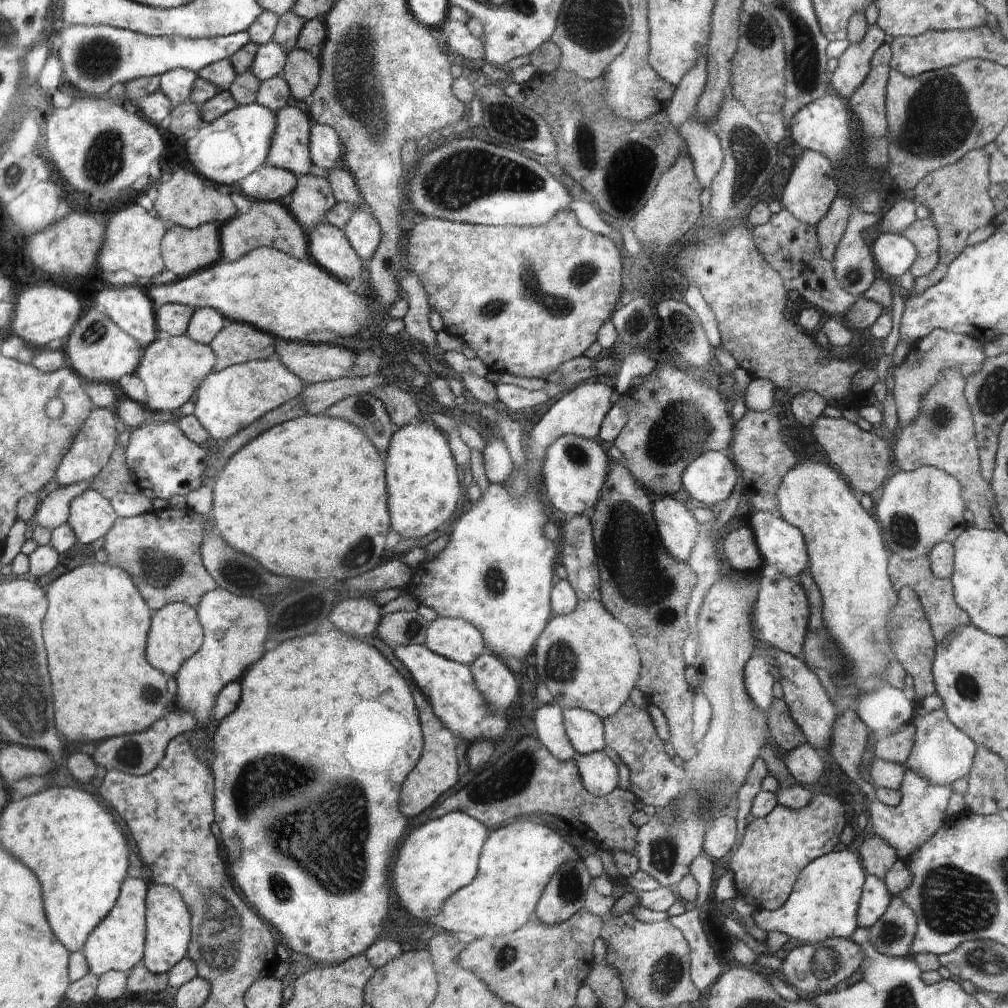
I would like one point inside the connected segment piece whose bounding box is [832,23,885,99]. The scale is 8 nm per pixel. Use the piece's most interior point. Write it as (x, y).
(854, 66)

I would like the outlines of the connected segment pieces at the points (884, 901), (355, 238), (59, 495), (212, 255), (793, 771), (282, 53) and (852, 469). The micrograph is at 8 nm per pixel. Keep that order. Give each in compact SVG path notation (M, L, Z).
M868 874L867 886L863 890L857 915L859 926L862 928L874 926L882 918L882 914L888 910L893 897L882 878Z
M358 207L346 222L343 232L356 255L362 260L374 256L382 240L378 222L366 207Z
M90 481L78 482L72 486L60 487L52 492L42 502L35 519L36 526L46 526L54 531L67 523L69 518L70 502L86 490L91 489Z
M216 223L198 228L171 224L162 241L162 256L167 270L179 279L216 265L220 259L220 240Z
M807 743L800 744L784 757L788 772L800 784L814 784L824 773L824 761L817 750Z
M271 41L260 45L249 72L261 82L282 75L288 60L288 50L284 50L278 42Z
M822 415L814 422L811 430L814 438L818 440L818 444L822 446L822 450L826 452L830 465L836 466L836 469L840 470L840 474L844 474L844 478L848 478L848 482L852 482L852 486L856 486L858 492L868 494L878 484L882 484L882 480L886 476L886 464L890 458L886 440L880 440L870 431L862 432L857 424L846 422L843 417L834 420L834 418Z

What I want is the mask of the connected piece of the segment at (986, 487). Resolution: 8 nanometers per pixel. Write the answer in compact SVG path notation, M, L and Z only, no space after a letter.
M952 368L952 370L948 370L943 375L943 378L940 378L939 382L936 382L935 386L932 386L922 396L922 400L920 400L922 409L919 417L897 430L896 446L894 446L896 463L894 465L897 469L906 472L917 470L924 464L930 464L930 466L934 466L938 470L944 470L944 472L958 479L959 483L962 484L963 500L972 511L975 521L974 526L978 529L1000 531L1002 530L1001 514L998 503L995 500L995 492L991 488L991 482L982 476L980 454L975 438L974 422L967 402L966 388L967 380L963 371L960 368L956 368L956 370Z

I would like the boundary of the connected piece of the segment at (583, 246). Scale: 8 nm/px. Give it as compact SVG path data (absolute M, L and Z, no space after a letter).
M564 210L548 226L474 225L426 217L409 235L405 269L422 275L430 309L440 312L445 331L472 348L490 372L546 380L563 362L583 357L620 300L620 250L606 236L582 228L572 210Z

